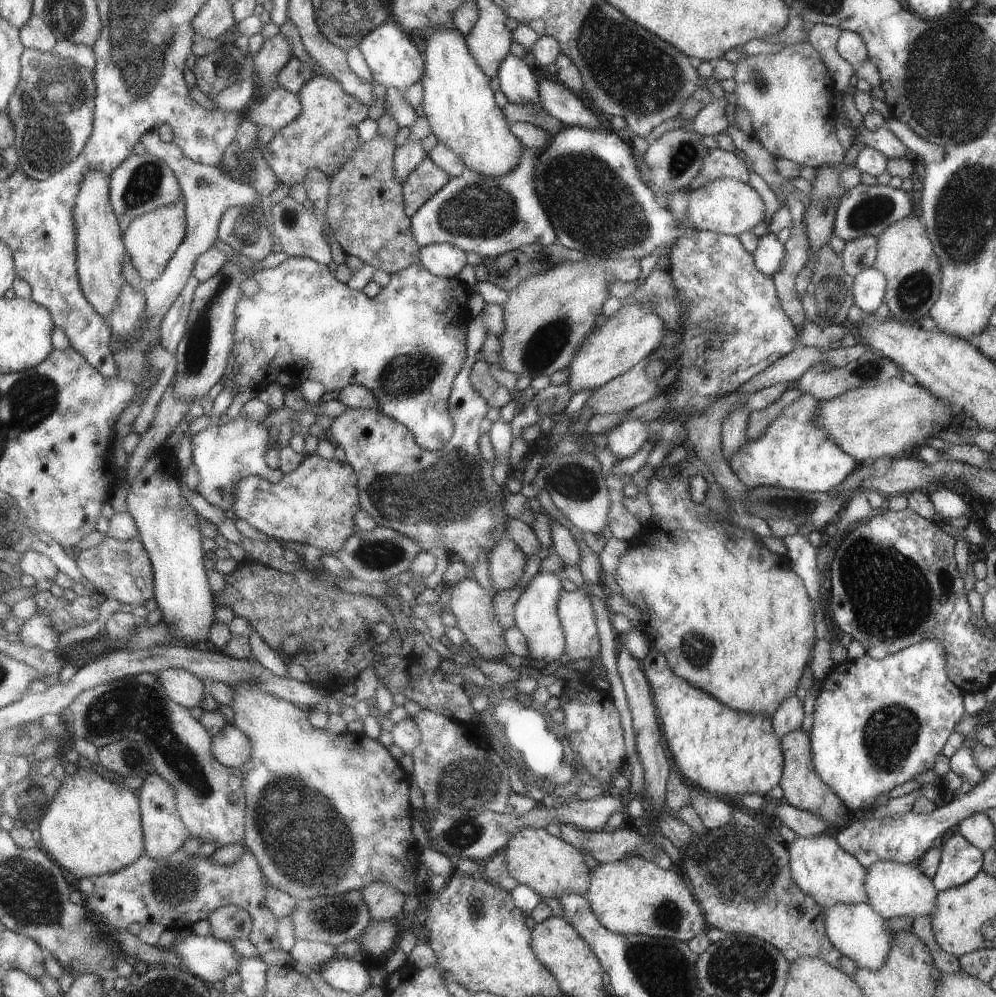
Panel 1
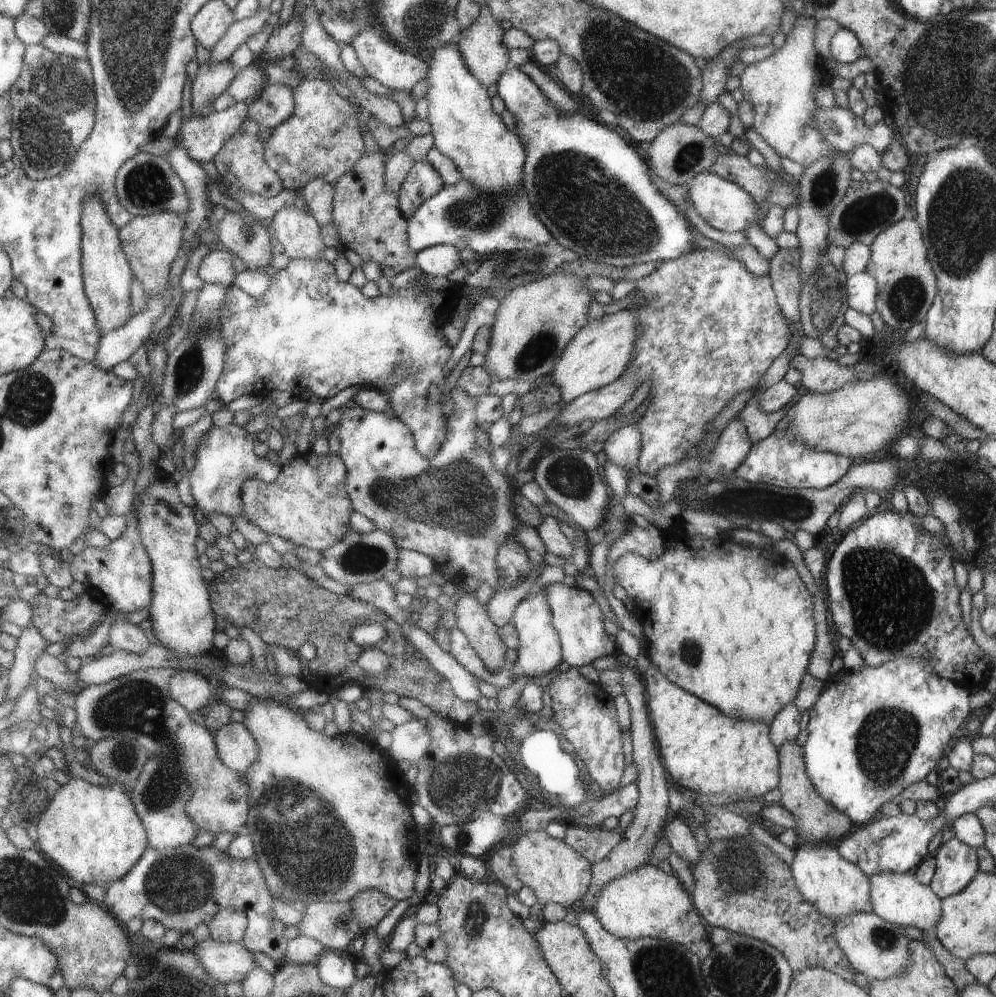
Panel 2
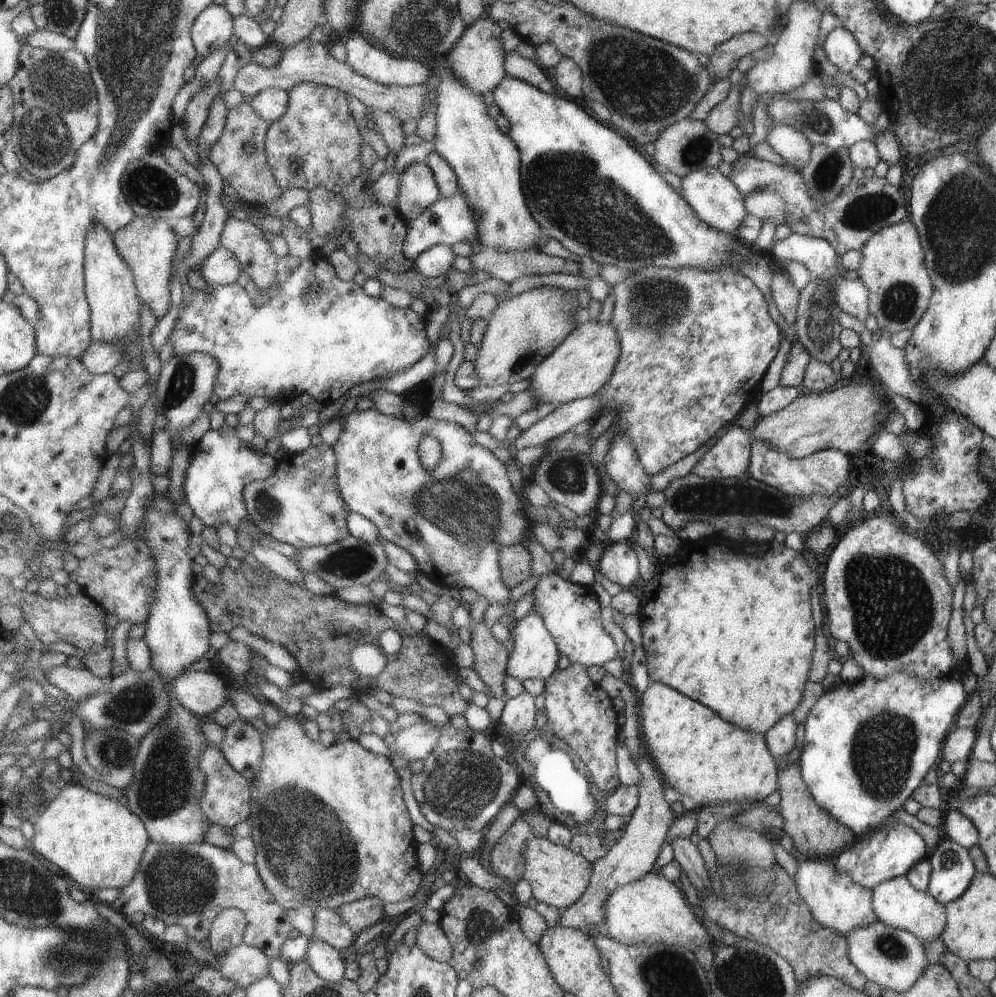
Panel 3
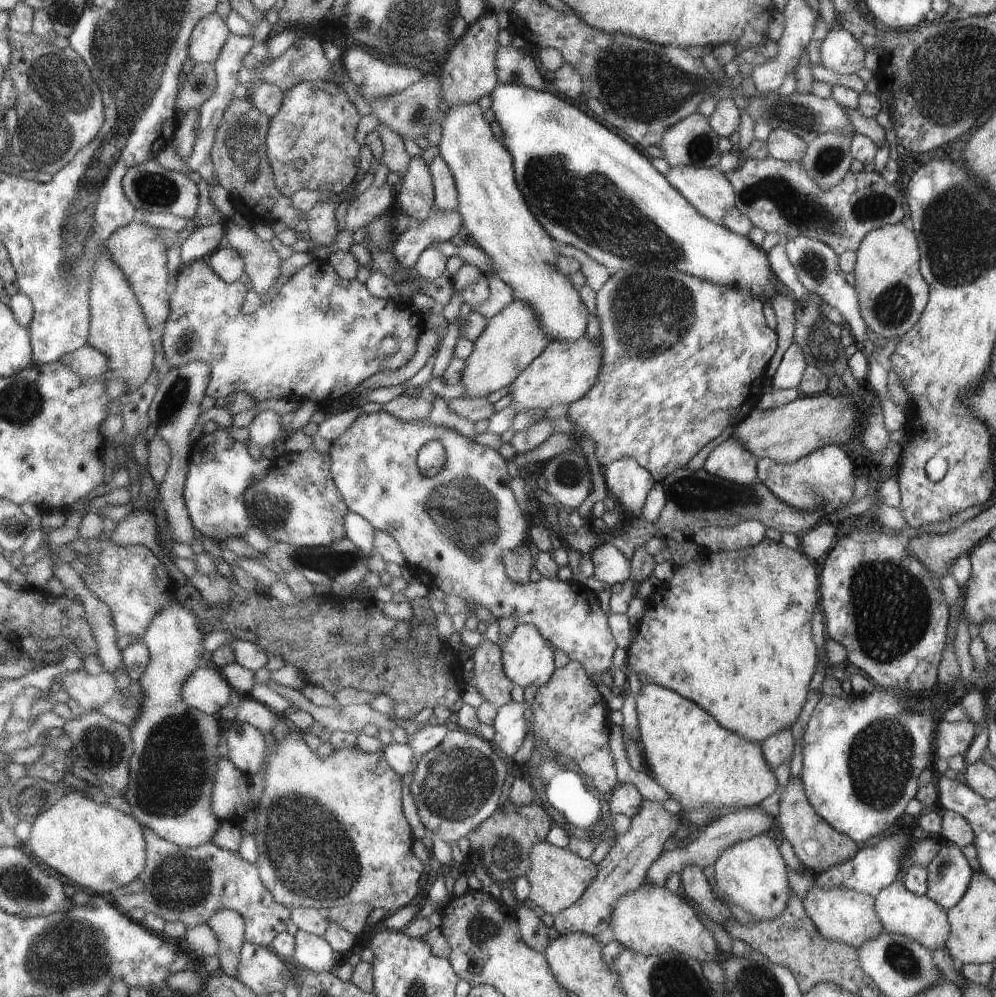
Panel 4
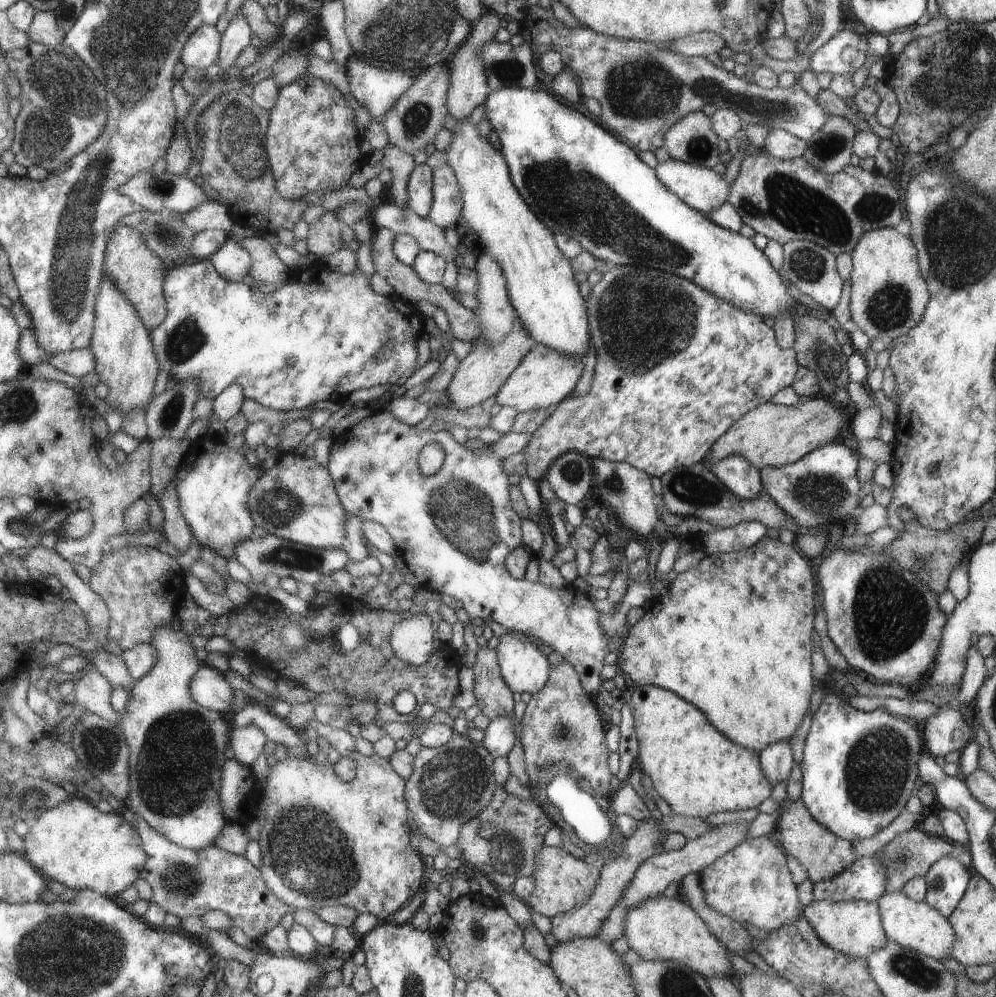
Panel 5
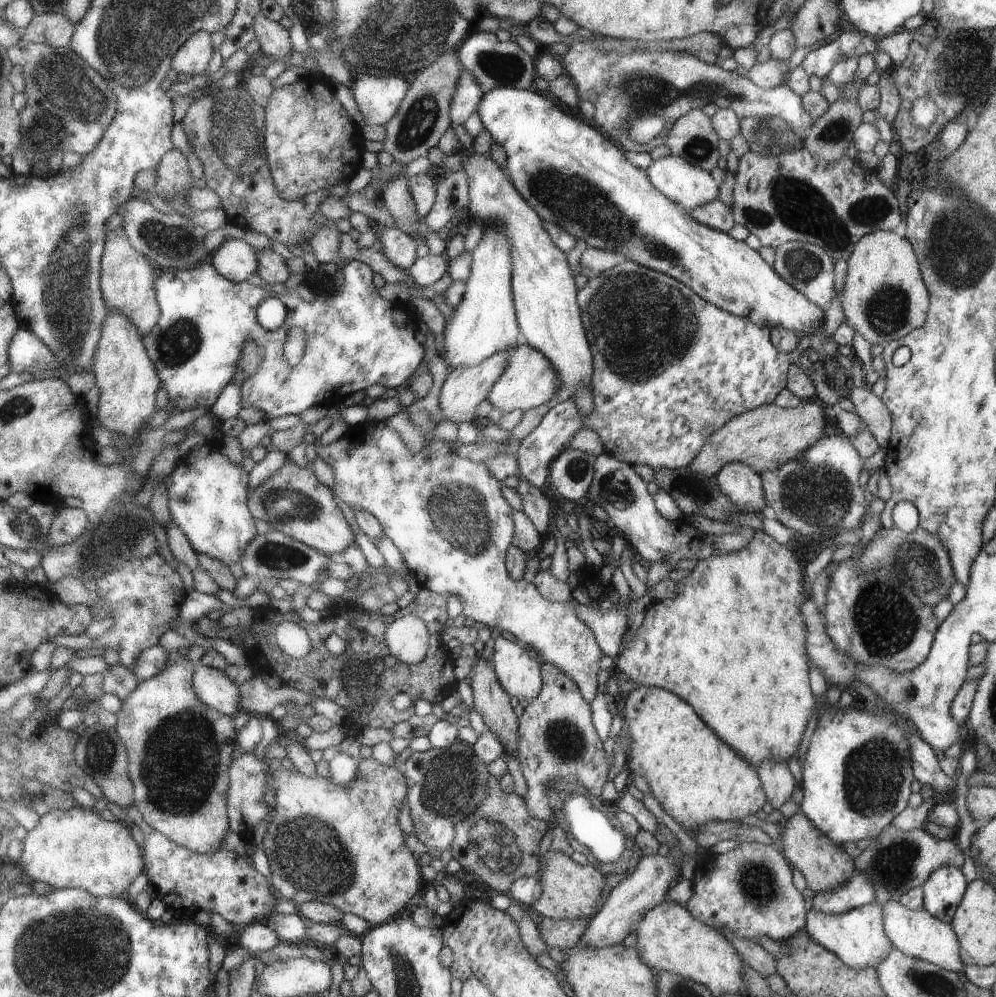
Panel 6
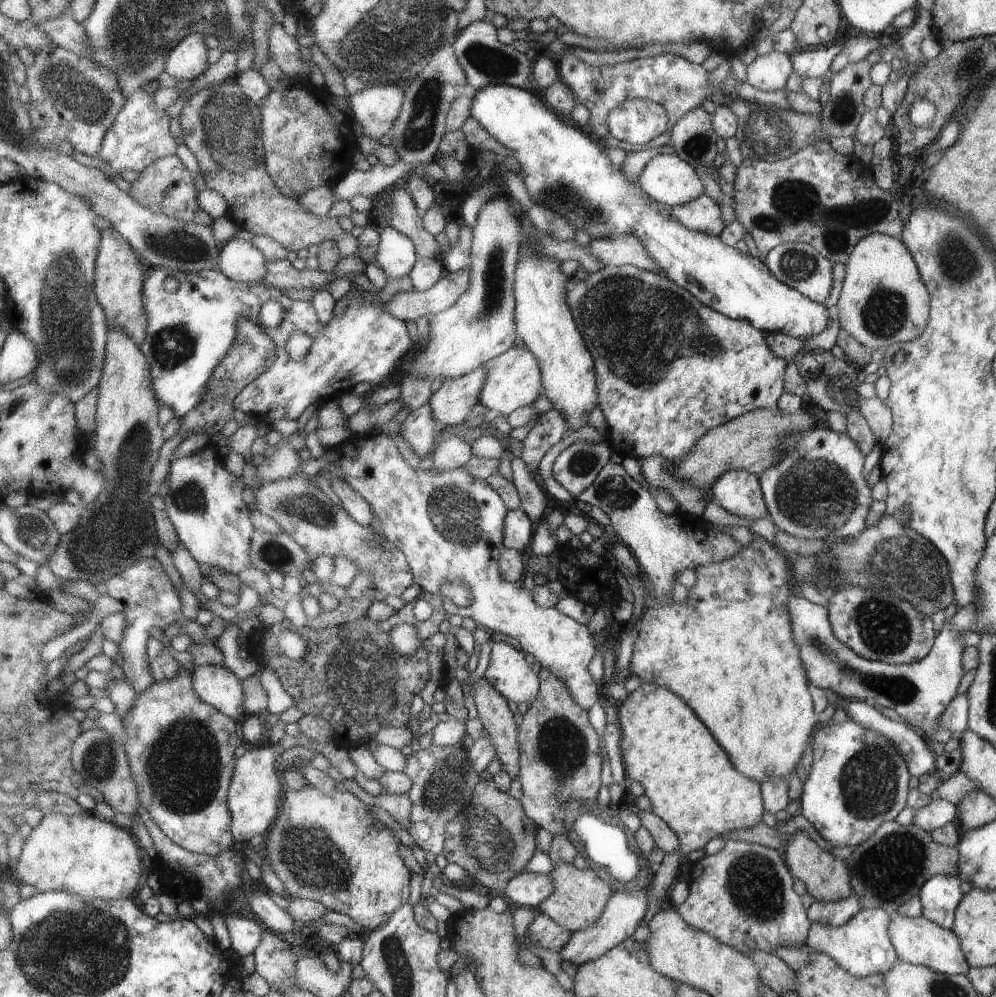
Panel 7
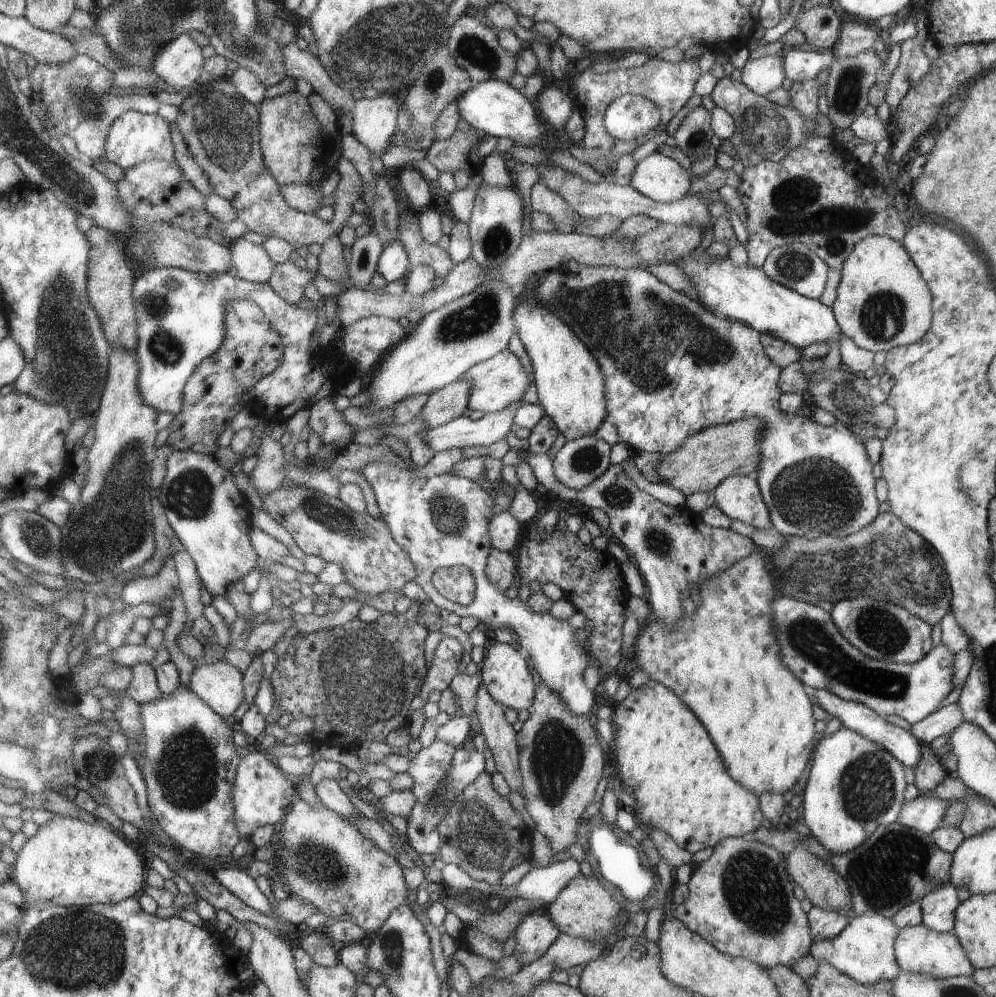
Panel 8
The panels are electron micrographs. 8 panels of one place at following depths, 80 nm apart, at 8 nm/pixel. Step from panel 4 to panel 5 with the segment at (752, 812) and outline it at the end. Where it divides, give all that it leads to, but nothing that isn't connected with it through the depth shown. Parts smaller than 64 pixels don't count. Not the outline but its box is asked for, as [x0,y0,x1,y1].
[597,823,751,942]

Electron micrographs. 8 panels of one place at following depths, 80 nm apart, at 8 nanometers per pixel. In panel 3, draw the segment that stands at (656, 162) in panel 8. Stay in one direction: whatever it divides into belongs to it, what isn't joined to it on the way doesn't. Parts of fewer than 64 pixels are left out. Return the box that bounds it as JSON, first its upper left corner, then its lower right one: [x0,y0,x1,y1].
[681,167,749,237]

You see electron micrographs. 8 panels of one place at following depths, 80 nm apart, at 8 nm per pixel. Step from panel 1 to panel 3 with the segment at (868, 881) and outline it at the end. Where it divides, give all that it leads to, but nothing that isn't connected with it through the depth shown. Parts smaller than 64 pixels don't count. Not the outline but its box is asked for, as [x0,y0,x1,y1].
[871,875,946,941]

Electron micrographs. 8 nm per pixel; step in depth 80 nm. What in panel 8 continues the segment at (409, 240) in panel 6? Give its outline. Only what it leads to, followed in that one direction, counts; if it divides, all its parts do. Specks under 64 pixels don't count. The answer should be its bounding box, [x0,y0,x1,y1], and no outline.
[377,238,410,283]

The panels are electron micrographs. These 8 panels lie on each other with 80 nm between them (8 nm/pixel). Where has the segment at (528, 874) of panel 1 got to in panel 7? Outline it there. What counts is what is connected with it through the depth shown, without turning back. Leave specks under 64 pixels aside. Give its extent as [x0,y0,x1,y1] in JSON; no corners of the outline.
[538,860,612,932]

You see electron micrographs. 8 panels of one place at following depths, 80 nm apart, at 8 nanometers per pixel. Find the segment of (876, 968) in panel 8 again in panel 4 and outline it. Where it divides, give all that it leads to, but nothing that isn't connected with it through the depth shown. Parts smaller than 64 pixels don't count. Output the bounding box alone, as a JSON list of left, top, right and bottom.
[803,878,882,949]

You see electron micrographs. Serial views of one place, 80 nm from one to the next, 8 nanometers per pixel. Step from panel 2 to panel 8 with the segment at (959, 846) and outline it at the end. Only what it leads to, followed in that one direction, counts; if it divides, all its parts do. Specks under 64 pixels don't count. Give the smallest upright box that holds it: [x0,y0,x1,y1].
[920,882,960,933]

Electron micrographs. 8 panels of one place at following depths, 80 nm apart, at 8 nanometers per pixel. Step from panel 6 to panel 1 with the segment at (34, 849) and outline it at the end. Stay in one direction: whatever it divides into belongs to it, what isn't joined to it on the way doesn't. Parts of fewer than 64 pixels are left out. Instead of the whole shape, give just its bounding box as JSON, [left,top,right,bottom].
[37,767,145,878]

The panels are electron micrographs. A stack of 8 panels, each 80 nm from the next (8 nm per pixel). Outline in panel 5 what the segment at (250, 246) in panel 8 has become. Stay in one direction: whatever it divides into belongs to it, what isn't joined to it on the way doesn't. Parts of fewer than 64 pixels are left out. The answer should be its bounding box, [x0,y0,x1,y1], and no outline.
[209,239,252,283]

